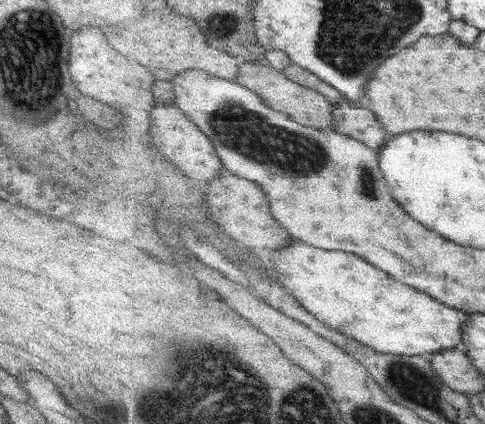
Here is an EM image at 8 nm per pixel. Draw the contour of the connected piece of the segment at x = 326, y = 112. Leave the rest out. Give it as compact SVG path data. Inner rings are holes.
M241 61L236 82L244 85L246 89L250 89L250 91L261 95L262 99L271 108L288 114L292 119L297 120L298 123L305 124L306 127L330 130L333 127L333 123L335 123L335 119L333 118L335 105L331 104L325 95L315 91L313 88L296 83L284 72L275 70L270 65L262 65L258 61L256 63L244 63L244 61Z

